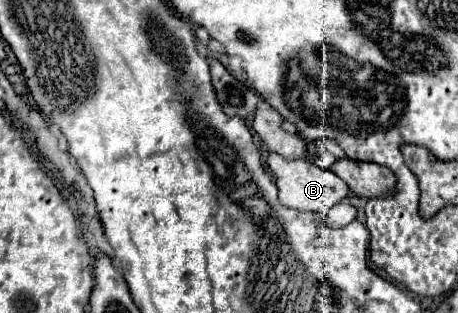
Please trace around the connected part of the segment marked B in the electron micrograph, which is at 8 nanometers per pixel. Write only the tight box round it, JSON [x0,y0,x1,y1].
[268,153,348,213]

